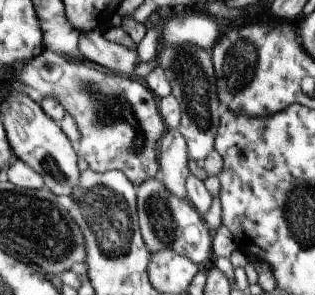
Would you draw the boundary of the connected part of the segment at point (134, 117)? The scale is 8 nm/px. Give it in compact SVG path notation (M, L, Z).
M43 50L34 59L22 63L19 74L16 74L16 87L17 91L28 96L36 104L50 97L62 105L62 109L72 117L80 132L76 155L82 158L88 164L88 169L94 173L120 171L135 189L144 179L153 179L158 176L157 147L167 128L158 114L158 98L141 79L113 74L86 60L69 60L52 51Z

